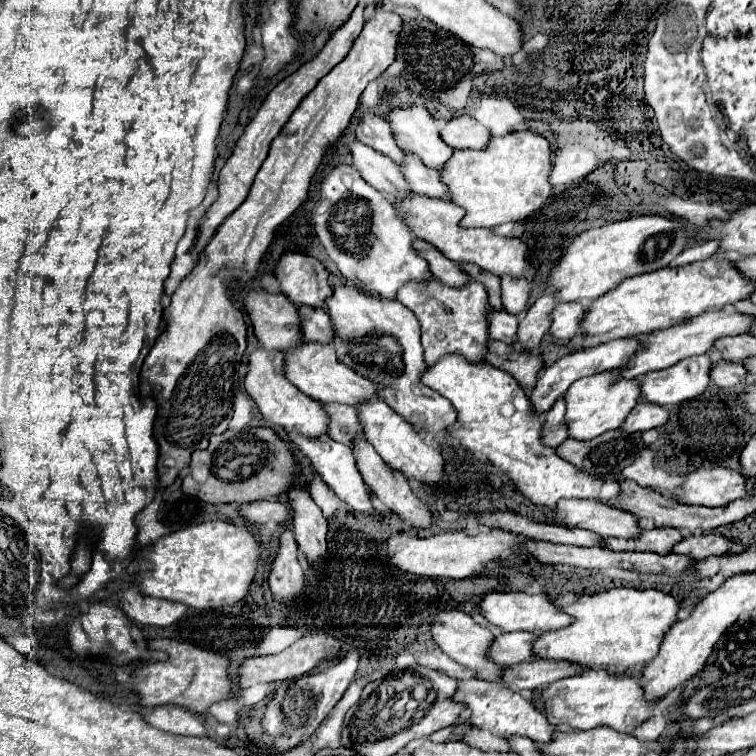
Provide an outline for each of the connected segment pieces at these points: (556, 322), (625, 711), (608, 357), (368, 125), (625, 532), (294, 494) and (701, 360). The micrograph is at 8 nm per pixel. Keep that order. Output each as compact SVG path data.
M558 303L556 311L552 313L552 327L550 333L556 339L572 339L580 331L580 323L588 311L584 303Z
M590 669L584 675L560 679L542 691L542 701L544 701L544 711L548 715L548 721L554 725L566 723L582 731L608 725L624 733L638 729L658 705L658 699L654 701L646 699L636 677L632 675L616 677L606 669Z
M624 337L624 339L614 339L614 341L608 341L608 343L600 343L596 347L590 347L590 349L578 349L574 353L568 353L564 355L562 359L558 359L554 365L546 367L542 373L540 373L540 379L536 383L536 389L532 391L530 395L530 401L536 409L540 409L542 413L546 413L554 401L564 395L568 391L568 387L580 379L580 377L586 377L586 375L594 375L594 373L602 373L602 371L608 371L608 369L614 369L614 367L620 367L620 365L626 365L638 351L640 351L642 343L638 337Z
M364 113L360 117L360 123L356 127L356 137L358 141L362 141L364 145L388 155L394 163L402 163L406 159L406 151L400 149L396 145L396 139L394 139L394 133L390 129L390 123L374 113Z
M564 499L564 503L560 503L560 507L556 509L556 515L556 525L584 527L602 537L638 539L644 531L634 513L610 507L600 501Z
M294 487L288 491L288 499L294 511L292 517L294 517L294 535L298 549L304 553L308 565L320 567L328 551L328 541L326 541L328 523L308 491Z
M698 355L684 359L664 371L652 371L640 377L642 397L658 405L676 405L702 395L712 383L712 359Z

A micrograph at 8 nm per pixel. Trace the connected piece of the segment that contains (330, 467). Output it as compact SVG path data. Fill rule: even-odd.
M292 437L292 441L302 449L304 455L310 457L312 467L322 475L322 479L328 483L328 487L342 499L346 501L354 511L362 511L362 513L374 513L374 505L372 505L372 493L366 487L358 467L356 467L356 459L350 447L336 443L334 439L308 439L308 437Z

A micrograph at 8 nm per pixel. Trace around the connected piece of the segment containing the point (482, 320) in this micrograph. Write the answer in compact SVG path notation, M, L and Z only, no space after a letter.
M438 279L432 283L406 283L400 289L398 301L408 307L422 327L422 347L424 347L424 359L428 365L434 365L444 355L462 355L472 363L484 363L490 343L490 331L488 331L488 293L482 283L472 281L468 287L452 289Z

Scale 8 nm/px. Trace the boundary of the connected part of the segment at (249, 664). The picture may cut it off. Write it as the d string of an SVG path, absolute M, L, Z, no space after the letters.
M314 629L278 655L260 655L254 659L246 659L244 665L240 667L240 687L252 687L262 681L282 681L282 679L306 675L308 671L318 667L322 661L334 661L338 657L338 653L340 653L340 641L334 635Z

